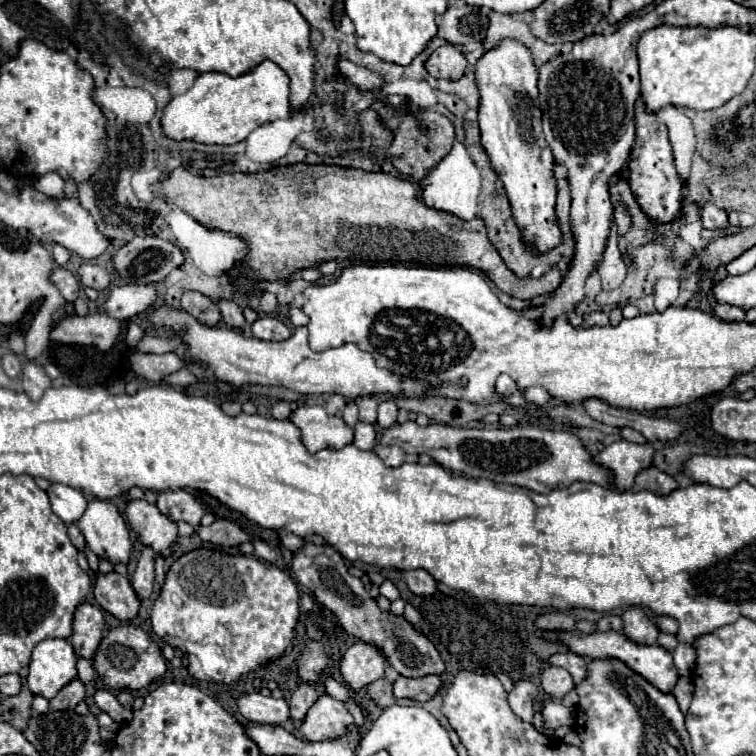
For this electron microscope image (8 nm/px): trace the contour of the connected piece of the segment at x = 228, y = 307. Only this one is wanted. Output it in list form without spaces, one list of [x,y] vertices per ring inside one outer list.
[[[220,300],[218,302],[218,308],[220,308],[220,312],[222,312],[222,316],[224,316],[224,324],[228,326],[228,328],[234,328],[234,330],[246,330],[246,320],[244,320],[244,316],[242,316],[242,308],[240,306],[236,306],[232,300]]]

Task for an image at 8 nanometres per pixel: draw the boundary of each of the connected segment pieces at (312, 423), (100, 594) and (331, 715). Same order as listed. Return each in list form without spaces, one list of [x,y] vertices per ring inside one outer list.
[[[300,406],[290,420],[302,430],[302,440],[310,452],[338,450],[354,442],[354,428],[338,414],[330,416],[322,406]]]
[[[118,572],[96,574],[94,598],[106,612],[114,614],[120,620],[130,620],[138,614],[140,600],[132,590],[132,584],[128,582],[128,578]]]
[[[324,694],[308,710],[306,718],[302,720],[300,732],[310,742],[322,742],[322,740],[344,736],[348,732],[348,726],[352,724],[354,718],[346,710],[346,704]]]

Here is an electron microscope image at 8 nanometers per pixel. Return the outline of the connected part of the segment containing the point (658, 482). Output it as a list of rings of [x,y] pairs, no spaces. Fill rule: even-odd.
[[[650,466],[650,468],[644,468],[642,472],[638,472],[638,476],[634,480],[634,486],[632,486],[634,492],[650,490],[658,496],[666,496],[676,488],[678,488],[678,482],[670,474],[658,470],[656,466]]]

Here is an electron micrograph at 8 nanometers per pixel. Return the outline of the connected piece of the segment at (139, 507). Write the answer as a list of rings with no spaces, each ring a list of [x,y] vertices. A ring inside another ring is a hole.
[[[132,500],[126,506],[126,516],[130,528],[138,532],[142,544],[152,546],[156,554],[168,556],[172,552],[172,544],[178,538],[178,528],[170,518],[162,516],[158,508],[146,500]]]

